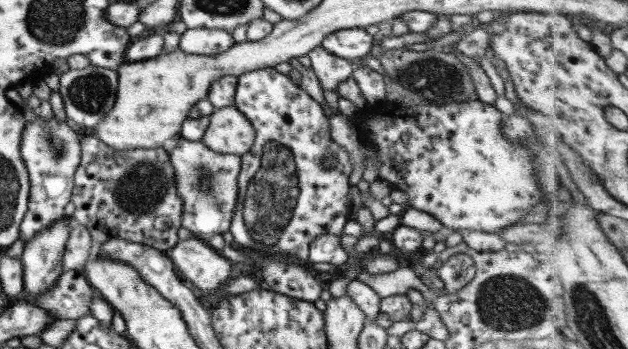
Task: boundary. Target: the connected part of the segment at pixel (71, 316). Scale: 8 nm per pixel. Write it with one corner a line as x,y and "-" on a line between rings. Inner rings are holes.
70,270
58,277
58,281
36,297
33,306
46,310
60,320
76,320
91,314
90,304
96,291
79,271

